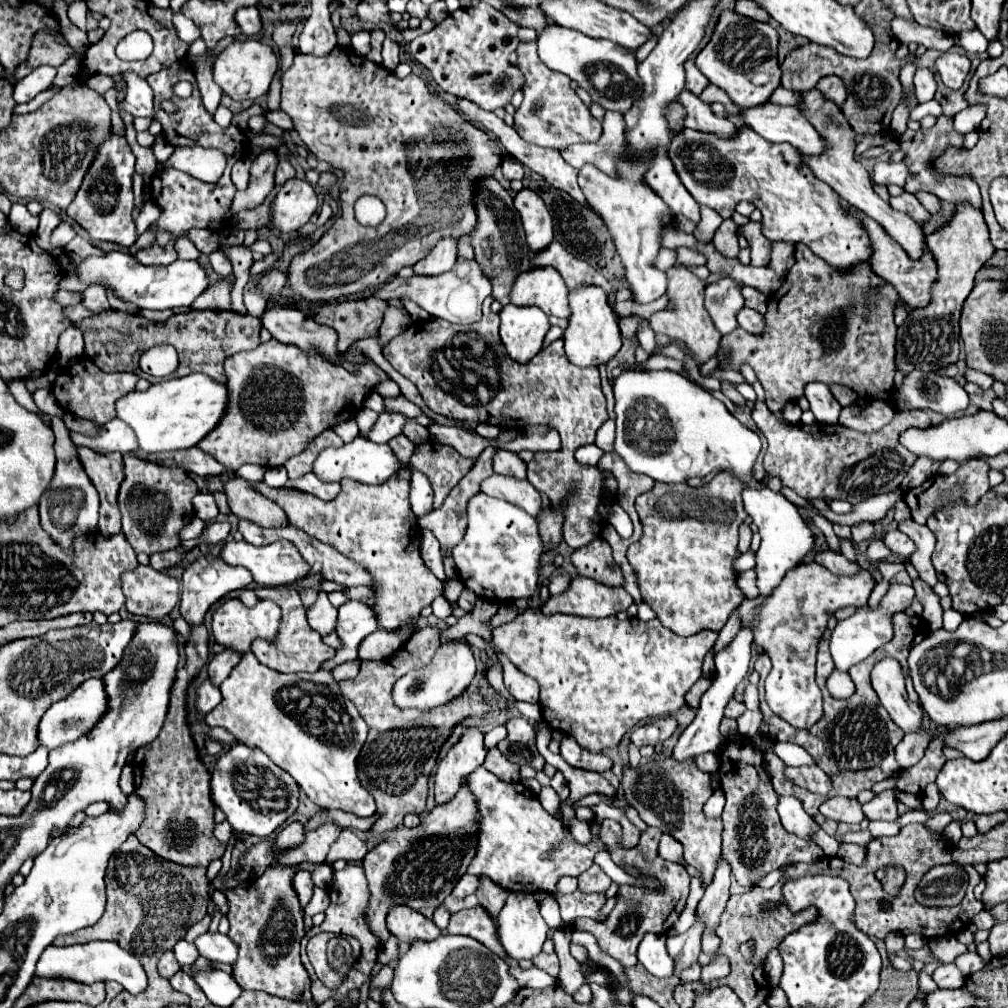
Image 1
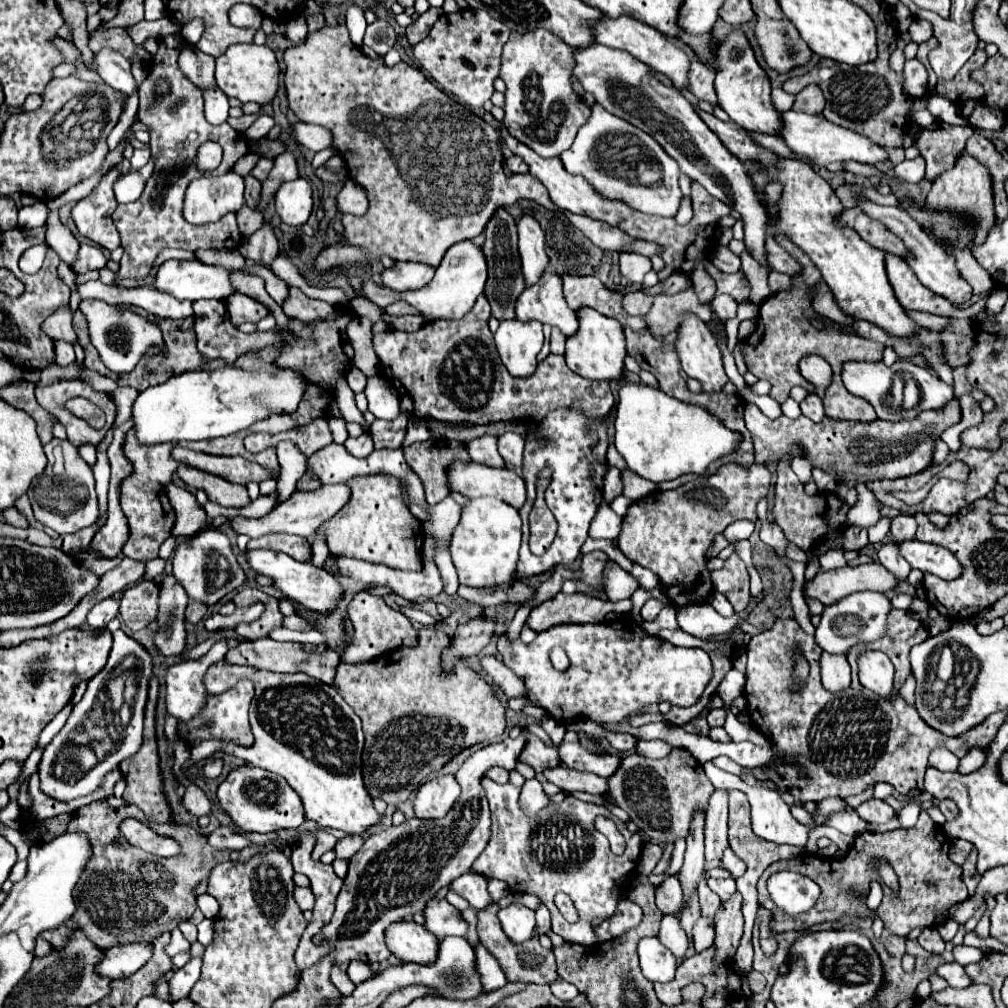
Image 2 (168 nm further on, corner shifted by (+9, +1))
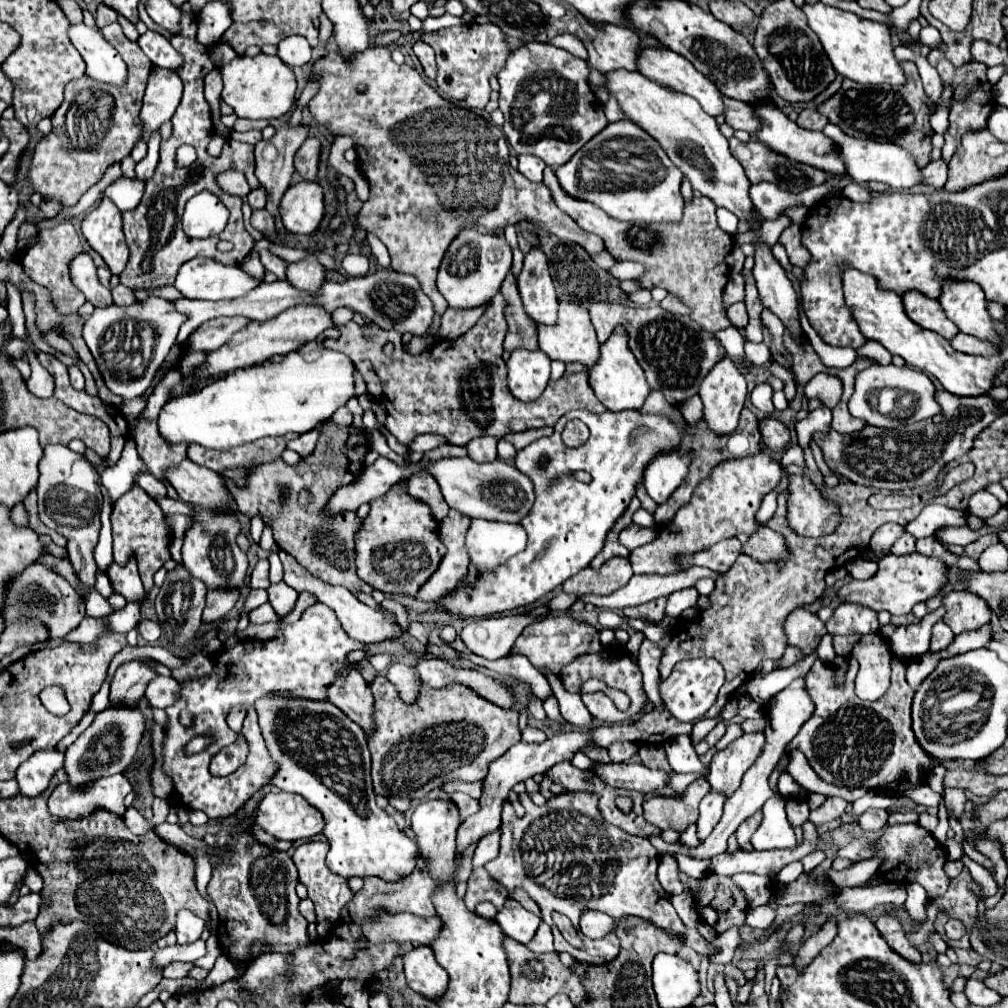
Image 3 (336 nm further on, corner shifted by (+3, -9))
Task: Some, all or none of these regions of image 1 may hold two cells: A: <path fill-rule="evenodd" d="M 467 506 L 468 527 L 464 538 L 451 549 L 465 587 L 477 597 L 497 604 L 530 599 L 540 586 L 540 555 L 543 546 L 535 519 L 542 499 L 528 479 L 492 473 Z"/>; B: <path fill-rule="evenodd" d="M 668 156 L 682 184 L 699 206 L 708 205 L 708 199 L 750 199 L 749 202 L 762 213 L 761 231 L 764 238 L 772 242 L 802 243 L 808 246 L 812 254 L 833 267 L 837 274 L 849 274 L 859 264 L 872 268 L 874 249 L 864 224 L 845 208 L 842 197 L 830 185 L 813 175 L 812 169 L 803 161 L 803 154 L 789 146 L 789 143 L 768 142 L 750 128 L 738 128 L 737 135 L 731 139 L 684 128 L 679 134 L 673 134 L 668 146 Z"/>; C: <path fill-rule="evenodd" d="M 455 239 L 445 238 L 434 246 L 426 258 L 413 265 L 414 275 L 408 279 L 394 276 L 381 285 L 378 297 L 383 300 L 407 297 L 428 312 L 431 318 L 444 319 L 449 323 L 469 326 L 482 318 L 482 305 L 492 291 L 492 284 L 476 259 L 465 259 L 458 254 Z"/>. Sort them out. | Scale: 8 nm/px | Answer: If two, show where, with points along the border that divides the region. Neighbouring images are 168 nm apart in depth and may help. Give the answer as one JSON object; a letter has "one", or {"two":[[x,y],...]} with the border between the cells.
{"A":{"two":[[480,492],[497,498],[503,498],[520,506],[534,517]]},"B":"one","C":{"two":[[458,254],[455,262],[447,270],[439,274],[414,275]]}}

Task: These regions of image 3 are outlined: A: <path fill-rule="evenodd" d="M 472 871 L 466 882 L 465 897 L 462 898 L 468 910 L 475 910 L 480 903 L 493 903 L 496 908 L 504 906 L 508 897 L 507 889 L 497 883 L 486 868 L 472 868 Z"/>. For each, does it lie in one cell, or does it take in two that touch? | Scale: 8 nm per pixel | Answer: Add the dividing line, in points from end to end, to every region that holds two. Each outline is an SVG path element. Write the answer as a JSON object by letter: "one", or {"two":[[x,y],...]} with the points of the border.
{"A":"one"}

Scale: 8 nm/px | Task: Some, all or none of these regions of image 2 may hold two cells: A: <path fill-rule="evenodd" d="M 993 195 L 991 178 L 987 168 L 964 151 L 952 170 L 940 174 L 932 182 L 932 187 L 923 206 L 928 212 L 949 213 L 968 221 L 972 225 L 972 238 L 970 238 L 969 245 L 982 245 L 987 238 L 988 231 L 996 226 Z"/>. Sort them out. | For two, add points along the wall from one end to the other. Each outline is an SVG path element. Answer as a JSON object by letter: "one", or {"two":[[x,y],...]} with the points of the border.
{"A":"one"}

